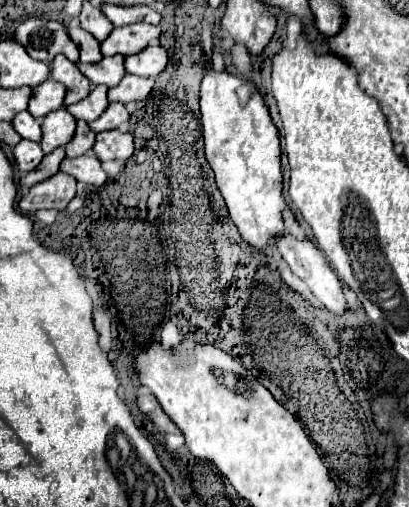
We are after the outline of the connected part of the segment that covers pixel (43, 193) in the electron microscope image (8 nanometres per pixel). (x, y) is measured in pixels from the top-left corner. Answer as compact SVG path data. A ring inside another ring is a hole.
M57 173L55 177L37 183L29 189L29 193L19 201L21 213L33 215L39 209L65 209L67 203L77 193L77 179L67 173Z

